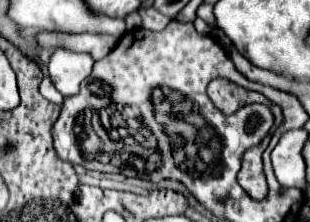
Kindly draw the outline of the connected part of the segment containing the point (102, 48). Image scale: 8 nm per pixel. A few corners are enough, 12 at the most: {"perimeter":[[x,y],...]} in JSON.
{"perimeter":[[108,34],[36,36],[42,48],[70,48],[102,60],[118,44]]}

